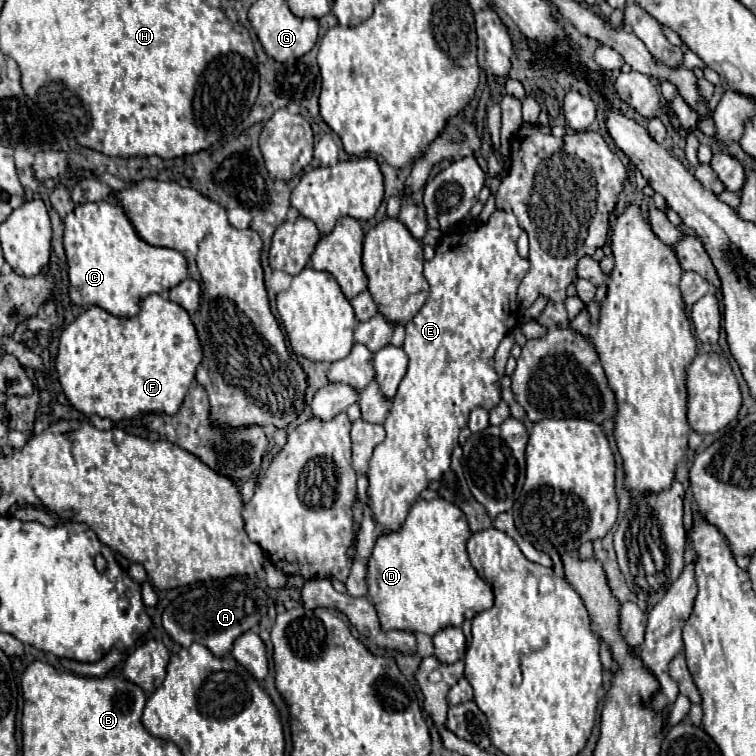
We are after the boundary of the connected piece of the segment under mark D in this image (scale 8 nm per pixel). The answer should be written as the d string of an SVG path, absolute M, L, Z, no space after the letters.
M436 497L432 501L418 499L412 505L400 531L378 537L368 561L368 583L370 583L368 593L376 605L378 619L384 631L402 629L412 633L422 631L426 635L434 635L450 625L462 627L464 619L472 619L476 613L492 607L494 603L492 587L478 577L466 553L466 543L470 535L472 533L466 515L454 503Z

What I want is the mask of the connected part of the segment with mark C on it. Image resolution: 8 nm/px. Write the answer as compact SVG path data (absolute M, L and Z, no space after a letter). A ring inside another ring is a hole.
M98 201L78 205L69 213L64 223L64 249L70 277L70 299L76 305L90 307L98 305L116 317L132 317L140 309L140 301L144 301L152 293L164 293L176 287L180 281L188 277L188 263L182 253L176 249L154 247L148 245L134 229L126 211L118 203Z

